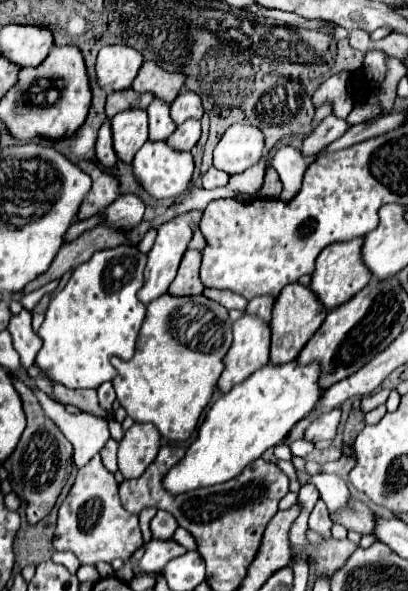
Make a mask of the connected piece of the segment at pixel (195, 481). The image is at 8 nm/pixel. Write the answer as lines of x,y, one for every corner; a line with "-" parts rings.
297,360
275,366
269,362
255,370
245,382
235,384
209,408
209,414
197,432
197,440
189,446
185,458
169,470
163,486
171,494
183,494
235,478
267,448
279,444
291,428
319,404
319,398
323,396
319,374
321,366
317,360
305,366

